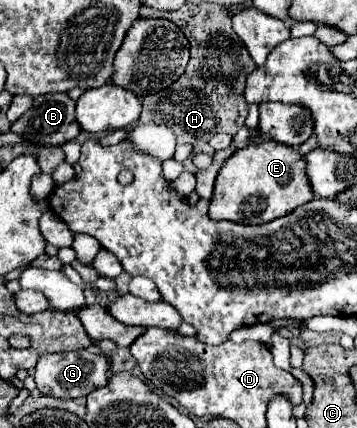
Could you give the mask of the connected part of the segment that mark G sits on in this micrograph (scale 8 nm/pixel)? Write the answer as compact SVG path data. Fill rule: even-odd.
M91 349L83 351L71 351L71 353L53 353L53 355L43 355L37 361L35 367L35 383L41 395L53 395L53 397L87 397L91 389L103 387L107 383L111 369L111 361Z

